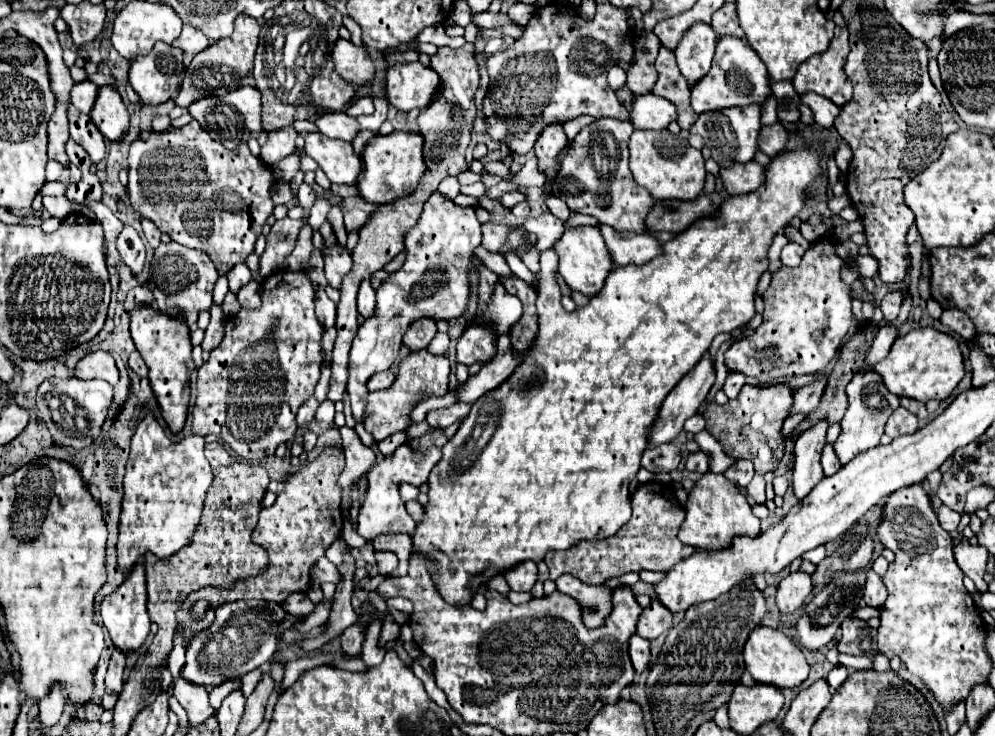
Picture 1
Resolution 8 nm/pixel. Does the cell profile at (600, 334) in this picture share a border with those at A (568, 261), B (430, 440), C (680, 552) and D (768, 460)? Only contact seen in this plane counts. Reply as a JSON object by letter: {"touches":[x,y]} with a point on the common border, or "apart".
{"A":{"touches":[557,262]},"B":{"touches":[438,461]},"C":{"touches":[595,538]},"D":"apart"}

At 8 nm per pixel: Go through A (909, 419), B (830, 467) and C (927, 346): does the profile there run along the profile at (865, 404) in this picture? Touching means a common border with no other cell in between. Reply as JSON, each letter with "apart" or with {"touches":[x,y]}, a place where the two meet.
{"A":{"touches":[888,417]},"B":{"touches":[837,454]},"C":{"touches":[884,383]}}

